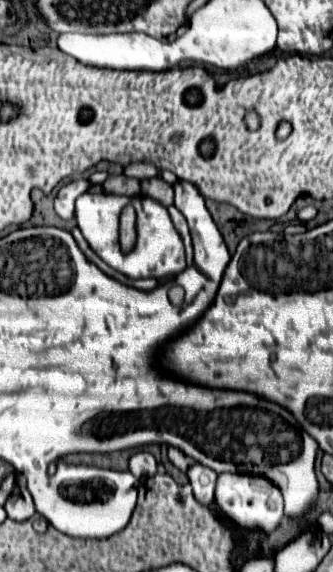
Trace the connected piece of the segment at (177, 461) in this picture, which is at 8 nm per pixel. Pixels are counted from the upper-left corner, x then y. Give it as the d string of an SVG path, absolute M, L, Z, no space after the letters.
M170 447L168 449L168 459L172 461L172 465L174 467L178 467L180 471L186 471L190 465L194 465L194 461L192 461L192 457L188 457L188 455L184 455L180 449L176 449L176 447Z

